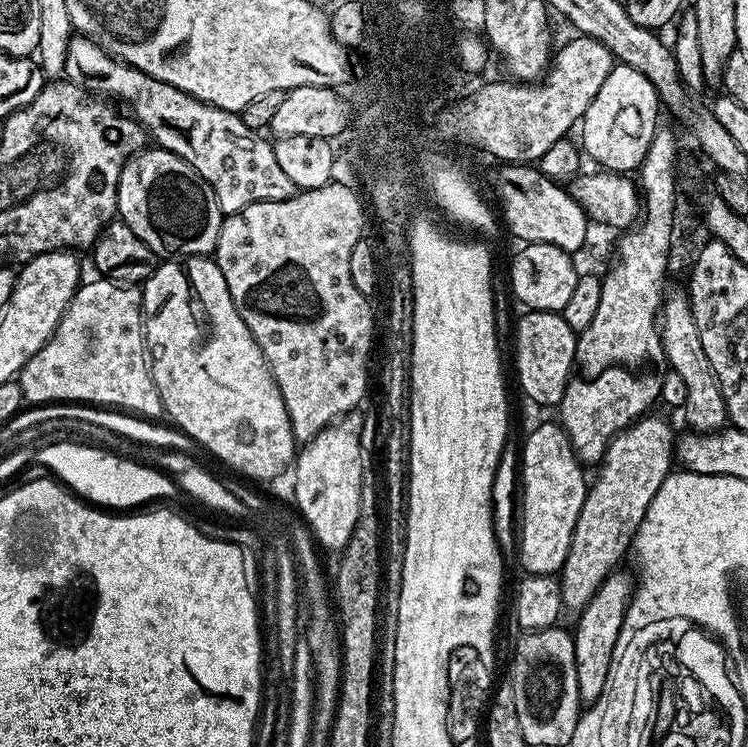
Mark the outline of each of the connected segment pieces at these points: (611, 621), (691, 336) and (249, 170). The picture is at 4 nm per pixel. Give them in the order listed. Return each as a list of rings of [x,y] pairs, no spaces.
[[[613,570],[608,579],[590,598],[590,602],[578,614],[580,620],[574,627],[574,662],[578,670],[578,694],[585,705],[591,706],[606,690],[606,678],[610,674],[610,662],[614,654],[614,646],[618,642],[618,634],[622,630],[624,615],[628,609],[628,601],[634,591],[633,585],[628,585],[628,576],[621,570]]]
[[[683,291],[667,293],[658,316],[660,341],[664,347],[664,359],[671,371],[686,382],[686,402],[682,415],[688,419],[688,428],[698,433],[719,432],[728,420],[726,402],[722,398],[722,390],[718,386],[718,378],[714,374],[714,366],[710,366],[710,358],[706,358],[706,350],[702,350],[702,338],[698,338],[698,326],[694,322],[692,305],[688,303]]]
[[[79,34],[68,43],[64,76],[97,97],[113,96],[132,104],[136,123],[151,139],[156,139],[153,141],[159,147],[178,154],[211,186],[221,212],[241,212],[254,202],[285,200],[296,195],[294,182],[278,166],[275,147],[267,144],[257,129],[246,126],[243,115],[215,108],[166,82],[158,82],[158,78],[124,64],[108,55],[96,41]]]

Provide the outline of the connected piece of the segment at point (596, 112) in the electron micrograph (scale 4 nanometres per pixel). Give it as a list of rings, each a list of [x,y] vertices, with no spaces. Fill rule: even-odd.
[[[617,63],[583,116],[578,128],[579,143],[587,155],[589,152],[600,163],[597,165],[601,169],[621,174],[635,173],[646,158],[646,150],[650,150],[659,112],[662,112],[660,96],[650,78],[646,78],[646,74],[638,74],[634,66]]]

